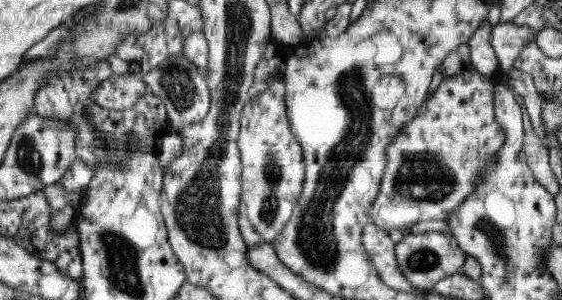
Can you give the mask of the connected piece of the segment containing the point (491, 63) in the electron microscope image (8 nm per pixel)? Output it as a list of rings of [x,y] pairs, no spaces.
[[[485,18],[467,43],[473,70],[489,79],[495,78],[500,69],[500,63],[491,45],[491,29],[491,23]]]

